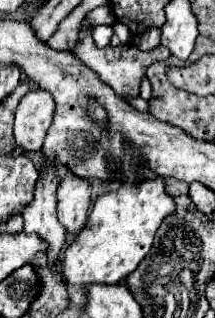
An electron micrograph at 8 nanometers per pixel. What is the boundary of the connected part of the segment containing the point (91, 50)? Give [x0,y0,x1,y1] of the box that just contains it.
[71,27,171,97]

